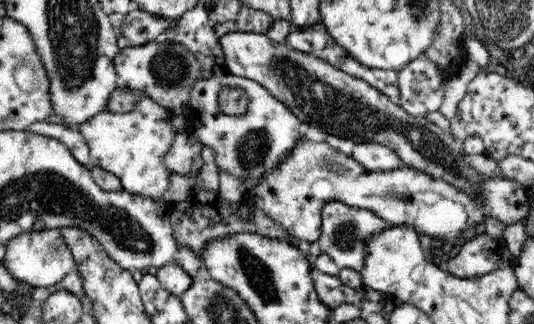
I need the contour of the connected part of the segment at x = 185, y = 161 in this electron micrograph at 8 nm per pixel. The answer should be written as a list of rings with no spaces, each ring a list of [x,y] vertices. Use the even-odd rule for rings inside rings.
[[[189,132],[177,133],[169,151],[165,154],[165,165],[174,173],[189,173],[203,165],[203,144]]]

